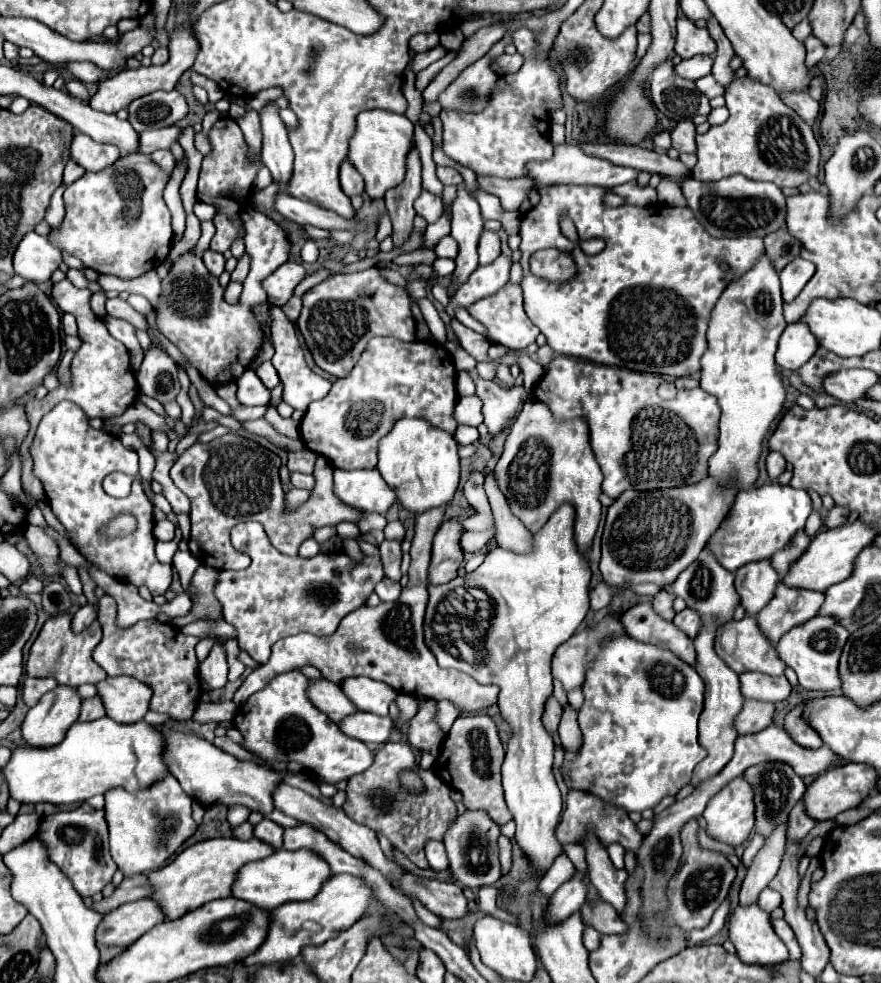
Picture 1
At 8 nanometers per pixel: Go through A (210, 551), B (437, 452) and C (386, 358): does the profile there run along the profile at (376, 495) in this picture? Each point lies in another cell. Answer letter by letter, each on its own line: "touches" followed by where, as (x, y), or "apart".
A: touches (339, 498)
B: touches (386, 483)
C: touches (355, 469)

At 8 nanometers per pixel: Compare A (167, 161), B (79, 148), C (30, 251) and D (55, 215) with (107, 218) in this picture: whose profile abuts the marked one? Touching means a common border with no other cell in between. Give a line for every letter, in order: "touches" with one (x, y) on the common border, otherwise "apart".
A: touches (158, 165)
B: touches (105, 167)
C: touches (54, 245)
D: touches (63, 209)

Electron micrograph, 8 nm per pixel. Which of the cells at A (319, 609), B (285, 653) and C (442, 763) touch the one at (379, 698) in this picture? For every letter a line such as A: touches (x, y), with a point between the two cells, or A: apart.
A: apart
B: touches (372, 679)
C: apart

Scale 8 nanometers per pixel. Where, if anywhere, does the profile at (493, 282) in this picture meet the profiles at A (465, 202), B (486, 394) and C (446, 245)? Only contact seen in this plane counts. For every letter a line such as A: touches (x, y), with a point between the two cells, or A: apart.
A: touches (467, 277)
B: apart
C: apart

